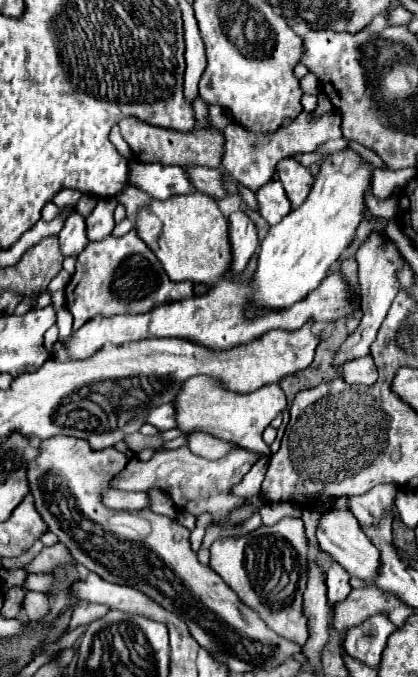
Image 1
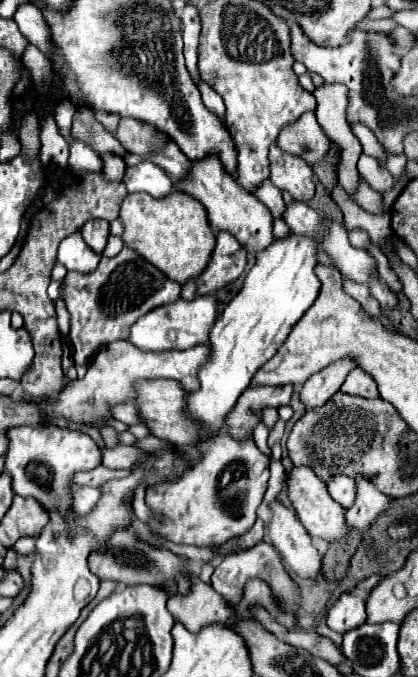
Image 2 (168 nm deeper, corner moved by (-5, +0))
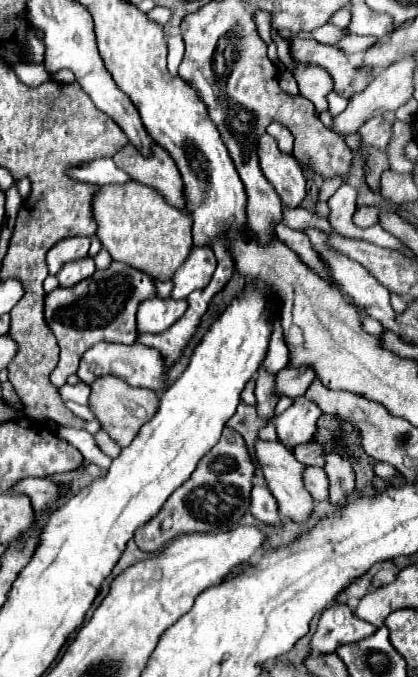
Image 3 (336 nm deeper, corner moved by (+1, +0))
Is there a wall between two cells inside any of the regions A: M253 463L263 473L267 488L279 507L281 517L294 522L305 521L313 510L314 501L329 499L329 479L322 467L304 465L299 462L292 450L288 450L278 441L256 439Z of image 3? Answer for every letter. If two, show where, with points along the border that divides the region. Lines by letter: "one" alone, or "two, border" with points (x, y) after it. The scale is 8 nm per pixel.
A: two, border (305, 465), (302, 470), (302, 484), (313, 501)

